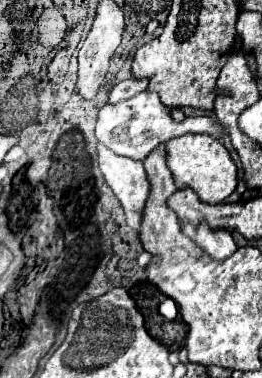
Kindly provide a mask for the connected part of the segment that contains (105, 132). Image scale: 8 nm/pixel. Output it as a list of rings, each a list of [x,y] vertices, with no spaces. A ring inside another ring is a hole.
[[[143,91],[133,99],[121,101],[117,105],[105,105],[99,111],[99,119],[95,125],[95,137],[117,155],[123,155],[129,159],[145,159],[149,151],[153,151],[159,143],[165,143],[185,133],[209,133],[213,137],[221,137],[221,135],[227,137],[221,123],[213,121],[213,117],[187,117],[183,123],[173,121],[169,115],[169,109],[161,105],[159,95],[149,91]]]

